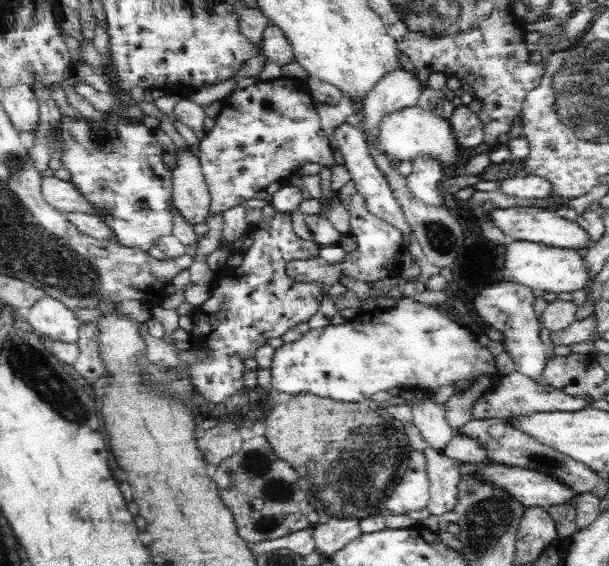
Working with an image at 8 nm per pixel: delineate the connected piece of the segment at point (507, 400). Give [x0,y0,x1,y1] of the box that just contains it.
[471,369,587,422]

